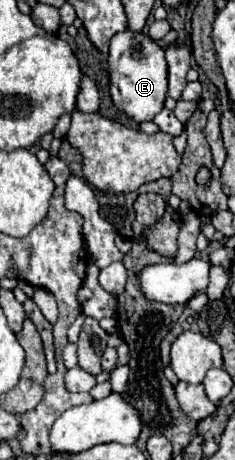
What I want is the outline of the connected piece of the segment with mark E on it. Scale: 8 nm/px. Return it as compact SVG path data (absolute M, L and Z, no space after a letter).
M124 30L112 36L108 52L110 72L110 98L118 110L122 110L134 122L152 120L166 102L168 96L168 66L164 48L158 46L148 34Z

